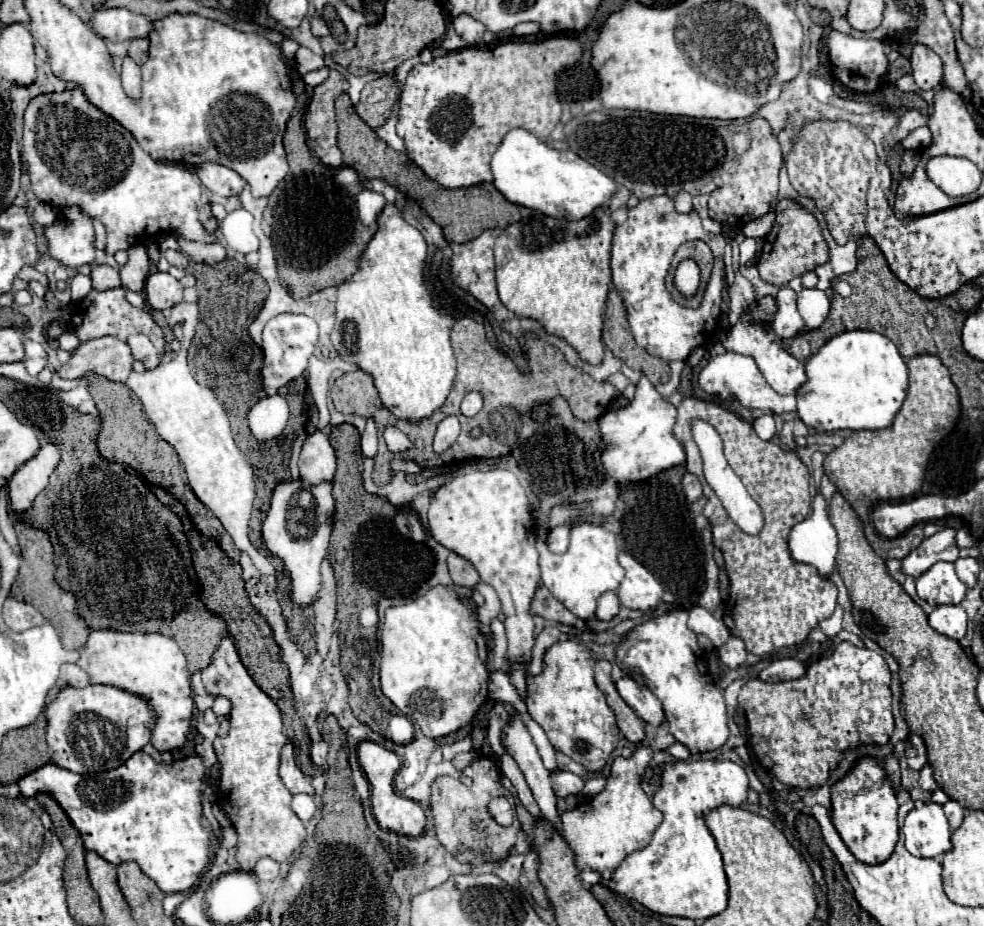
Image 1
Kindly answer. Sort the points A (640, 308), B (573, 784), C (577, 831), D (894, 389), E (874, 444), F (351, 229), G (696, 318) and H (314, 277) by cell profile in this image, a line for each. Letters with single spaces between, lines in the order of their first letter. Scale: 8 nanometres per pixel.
A G
B
C
D
E
F H

